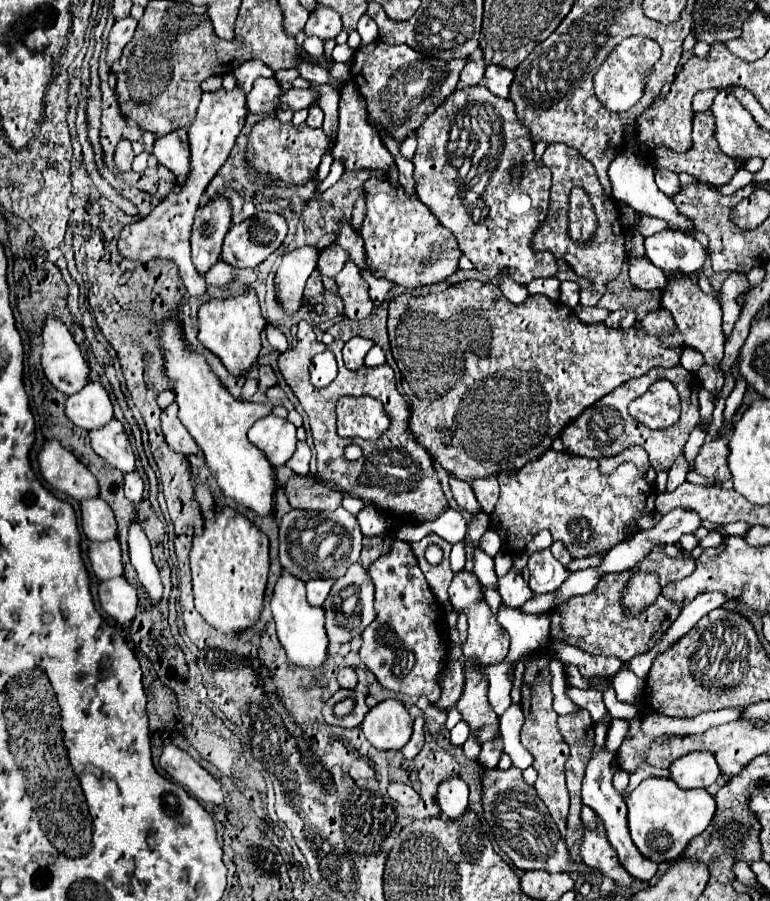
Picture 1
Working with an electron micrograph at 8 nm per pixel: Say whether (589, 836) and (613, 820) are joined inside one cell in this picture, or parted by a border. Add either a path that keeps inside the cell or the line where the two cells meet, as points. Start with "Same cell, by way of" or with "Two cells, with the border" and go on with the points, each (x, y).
Two cells, with the border (601, 827), (605, 829), (610, 844), (617, 852), (619, 863), (622, 864), (625, 871), (628, 871), (632, 877)

